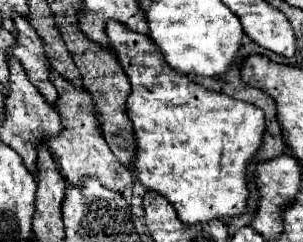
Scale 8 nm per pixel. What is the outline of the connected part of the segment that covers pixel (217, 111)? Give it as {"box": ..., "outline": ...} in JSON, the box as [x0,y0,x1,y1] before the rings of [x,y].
{"box":[106,20,264,224],"outline":[[[116,20],[106,22],[106,36],[132,84],[126,112],[132,120],[136,136],[136,152],[132,160],[136,180],[146,190],[162,194],[174,206],[178,220],[184,224],[198,224],[214,218],[232,218],[242,214],[246,210],[248,198],[246,166],[262,144],[264,112],[248,102],[240,102],[218,92],[208,92],[206,88],[190,82],[186,76],[168,68],[168,64],[162,60],[162,54],[158,48],[154,48],[148,36],[132,32]]]}

